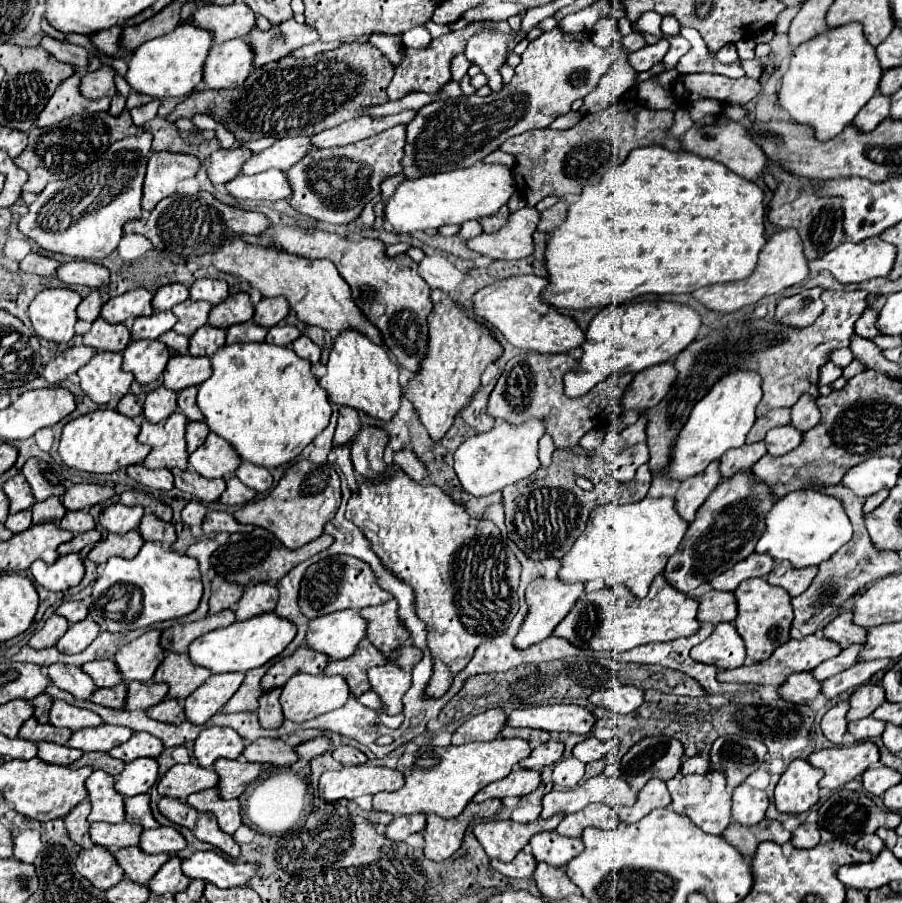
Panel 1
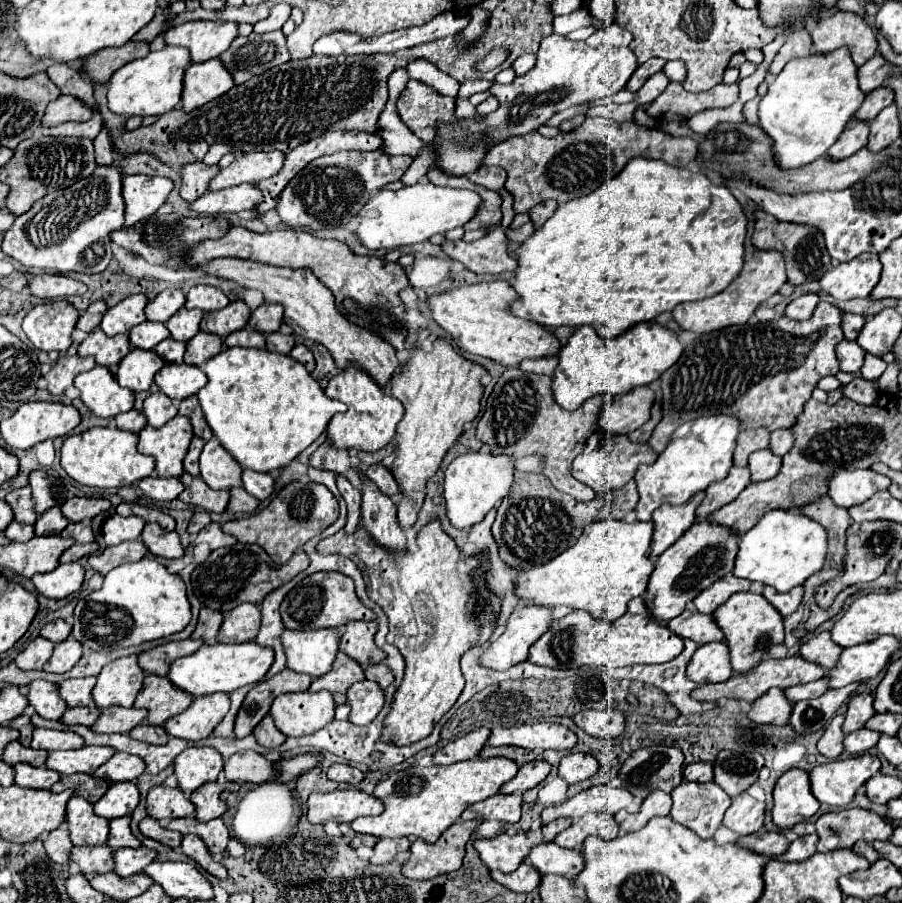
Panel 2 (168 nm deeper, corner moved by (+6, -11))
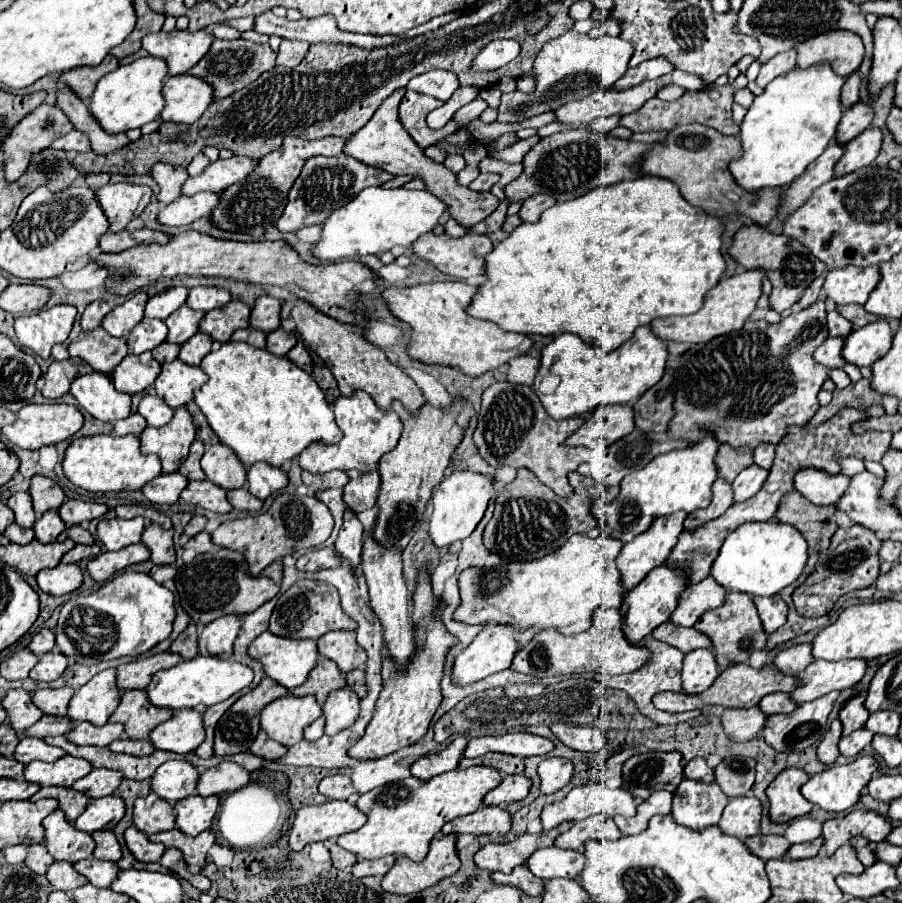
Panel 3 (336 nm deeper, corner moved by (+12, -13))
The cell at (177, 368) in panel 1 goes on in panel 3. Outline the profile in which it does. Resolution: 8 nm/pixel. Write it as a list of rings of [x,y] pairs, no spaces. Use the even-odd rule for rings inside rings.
[[[174,359],[172,363],[162,365],[162,371],[154,381],[154,389],[172,409],[178,409],[192,401],[194,391],[204,383],[206,373],[200,367],[192,367],[180,359]]]

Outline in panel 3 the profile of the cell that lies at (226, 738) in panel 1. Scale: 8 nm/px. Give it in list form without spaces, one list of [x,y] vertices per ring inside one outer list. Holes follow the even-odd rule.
[[[166,761],[152,777],[152,791],[156,791],[158,797],[174,803],[196,793],[198,777],[198,769],[190,761]]]

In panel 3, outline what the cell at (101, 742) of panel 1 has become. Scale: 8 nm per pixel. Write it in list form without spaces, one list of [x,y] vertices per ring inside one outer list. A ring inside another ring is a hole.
[[[64,755],[54,763],[32,761],[24,769],[24,779],[38,785],[74,785],[74,781],[82,779],[92,771],[92,765],[86,759]]]

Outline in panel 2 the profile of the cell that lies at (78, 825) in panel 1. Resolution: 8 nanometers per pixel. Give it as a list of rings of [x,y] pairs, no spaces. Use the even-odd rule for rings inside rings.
[[[60,825],[58,829],[50,831],[44,839],[44,849],[48,853],[48,857],[54,861],[54,863],[60,863],[60,865],[66,865],[68,863],[68,855],[70,855],[70,839],[66,837],[66,825]]]

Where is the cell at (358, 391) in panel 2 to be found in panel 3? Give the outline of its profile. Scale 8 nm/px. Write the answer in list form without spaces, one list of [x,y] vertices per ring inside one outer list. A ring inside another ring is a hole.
[[[354,391],[350,397],[340,395],[334,405],[334,415],[336,423],[342,429],[344,437],[340,443],[326,445],[326,443],[310,443],[308,449],[300,453],[300,467],[312,473],[326,473],[332,469],[344,469],[344,471],[370,471],[374,465],[380,461],[384,453],[396,447],[400,433],[402,433],[402,423],[400,417],[394,411],[384,411],[380,409],[374,399],[364,393],[364,391]]]

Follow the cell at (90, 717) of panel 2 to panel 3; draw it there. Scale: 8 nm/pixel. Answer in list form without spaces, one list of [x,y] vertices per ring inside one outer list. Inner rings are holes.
[[[44,715],[36,725],[26,729],[26,735],[30,737],[46,737],[46,735],[66,735],[74,727],[72,719],[68,717],[54,717]]]

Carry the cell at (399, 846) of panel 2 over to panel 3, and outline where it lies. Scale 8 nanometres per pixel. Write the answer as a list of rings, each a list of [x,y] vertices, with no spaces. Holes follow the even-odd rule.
[[[386,855],[386,857],[380,857],[380,859],[360,859],[354,867],[352,867],[352,873],[356,877],[366,877],[366,875],[384,875],[386,871],[392,869],[392,863],[394,863],[394,855]]]

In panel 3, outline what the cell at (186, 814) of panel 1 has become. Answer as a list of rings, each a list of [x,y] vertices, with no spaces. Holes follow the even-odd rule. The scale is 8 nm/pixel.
[[[128,827],[126,833],[124,833],[124,839],[126,839],[126,845],[128,849],[132,851],[132,855],[138,859],[138,861],[144,861],[144,863],[150,863],[150,861],[160,861],[160,855],[164,853],[166,847],[160,847],[160,843],[152,843],[140,829],[136,827]]]

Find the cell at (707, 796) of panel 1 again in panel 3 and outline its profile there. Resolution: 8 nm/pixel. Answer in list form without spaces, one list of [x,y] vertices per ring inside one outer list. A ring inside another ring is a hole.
[[[684,779],[674,791],[672,817],[676,819],[676,823],[692,831],[702,831],[706,827],[718,825],[726,803],[728,797],[714,781],[700,783]]]

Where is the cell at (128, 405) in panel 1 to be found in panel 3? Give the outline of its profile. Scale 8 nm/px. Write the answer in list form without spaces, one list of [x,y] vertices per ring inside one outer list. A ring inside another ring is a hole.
[[[132,413],[128,419],[122,419],[122,421],[116,421],[114,423],[114,435],[140,435],[142,431],[146,429],[146,419],[138,413]]]

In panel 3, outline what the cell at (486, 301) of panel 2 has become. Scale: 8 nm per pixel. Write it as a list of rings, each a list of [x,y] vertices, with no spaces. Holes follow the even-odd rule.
[[[444,281],[444,283],[430,283],[430,285],[416,285],[396,289],[390,287],[384,291],[390,311],[406,321],[412,327],[412,343],[410,343],[410,357],[422,363],[440,363],[462,369],[466,375],[482,375],[492,371],[514,357],[526,355],[534,341],[528,335],[504,331],[496,327],[492,321],[482,321],[468,315],[468,305],[476,295],[478,287],[472,287],[464,281]]]

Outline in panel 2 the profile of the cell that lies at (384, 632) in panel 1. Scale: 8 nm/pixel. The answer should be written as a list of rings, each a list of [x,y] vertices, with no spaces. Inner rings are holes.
[[[350,621],[344,625],[344,633],[340,637],[338,649],[344,651],[348,657],[358,661],[362,667],[382,663],[386,655],[382,649],[374,645],[374,633],[378,625],[376,621]]]

